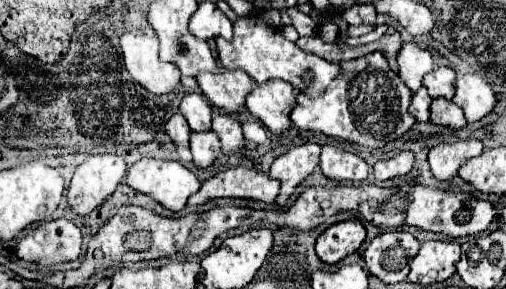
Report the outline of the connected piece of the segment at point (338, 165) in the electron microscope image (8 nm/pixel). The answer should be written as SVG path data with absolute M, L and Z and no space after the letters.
M324 145L320 153L320 169L334 181L364 181L368 177L368 163L342 147Z

